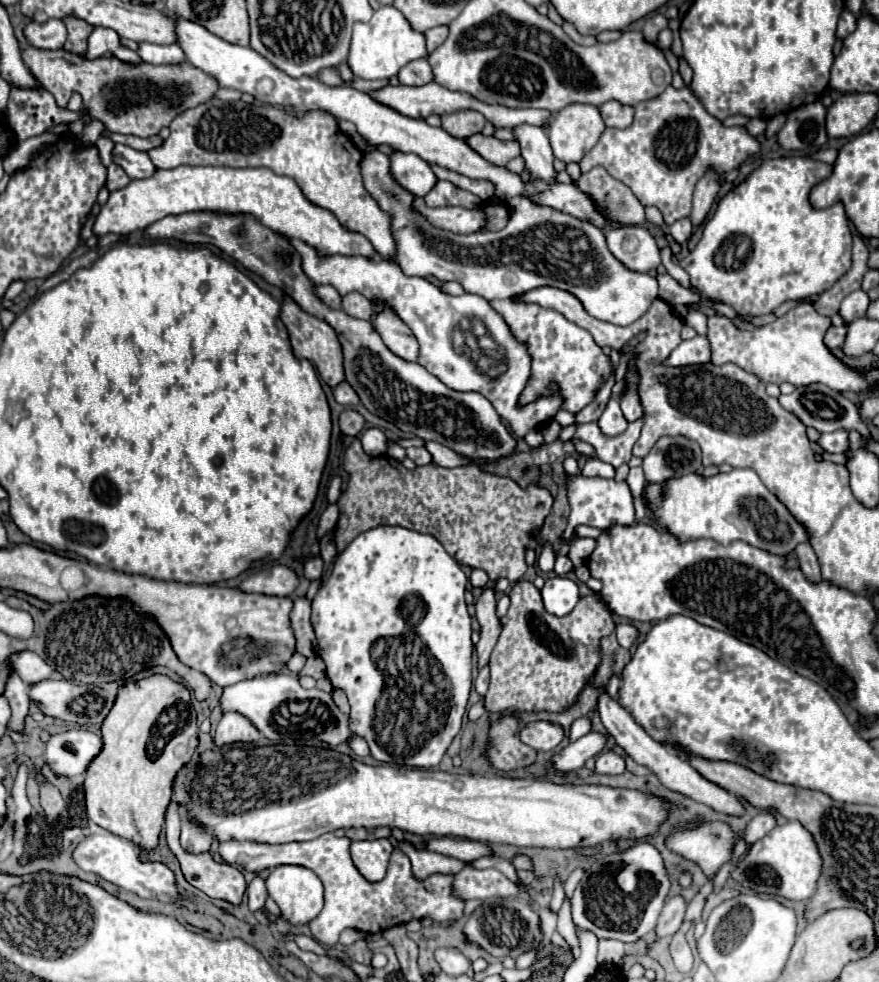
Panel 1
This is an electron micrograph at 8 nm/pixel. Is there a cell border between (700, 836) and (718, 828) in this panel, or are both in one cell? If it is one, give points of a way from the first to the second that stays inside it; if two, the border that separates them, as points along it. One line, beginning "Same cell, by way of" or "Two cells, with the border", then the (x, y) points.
Same cell, by way of (709, 829)

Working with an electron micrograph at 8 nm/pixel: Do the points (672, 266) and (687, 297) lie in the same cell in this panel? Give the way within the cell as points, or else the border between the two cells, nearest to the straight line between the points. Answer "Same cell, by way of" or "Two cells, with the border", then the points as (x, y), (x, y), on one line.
Two cells, with the border (667, 273), (668, 275), (671, 275), (682, 287), (685, 287), (686, 289), (690, 288)

